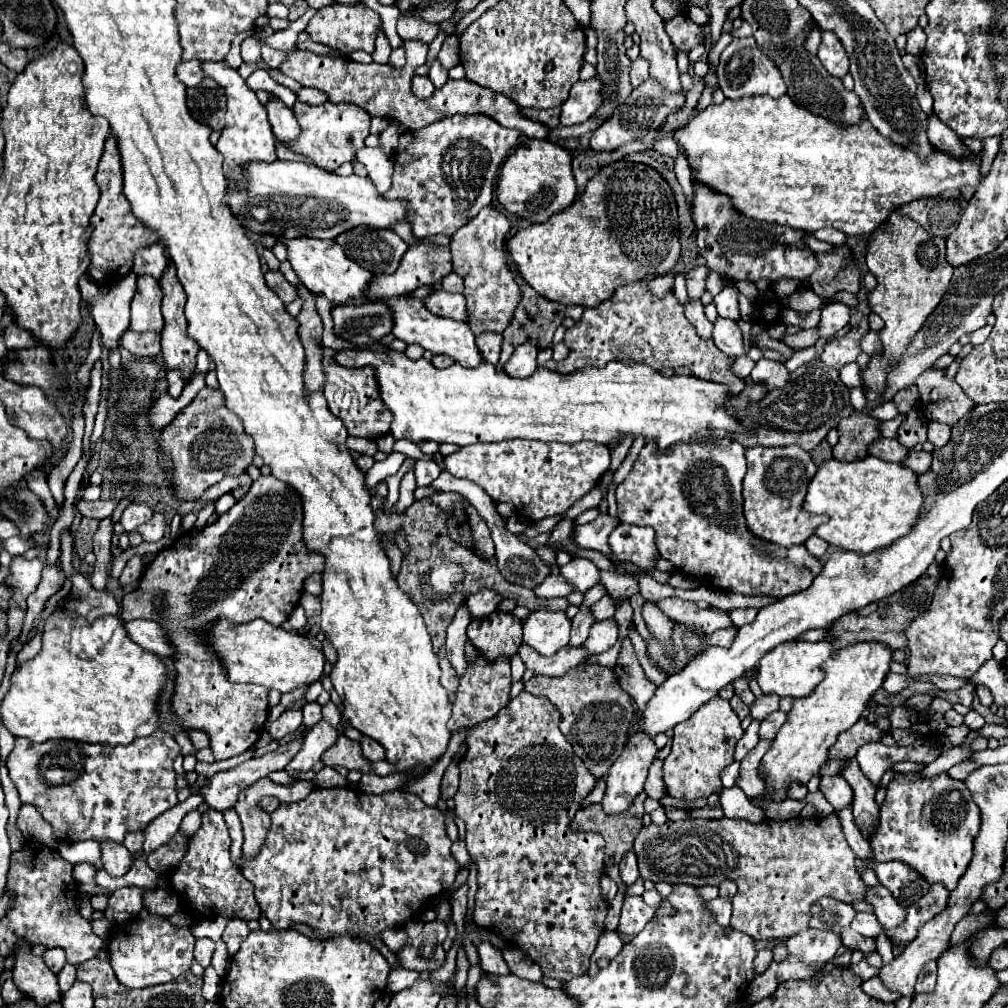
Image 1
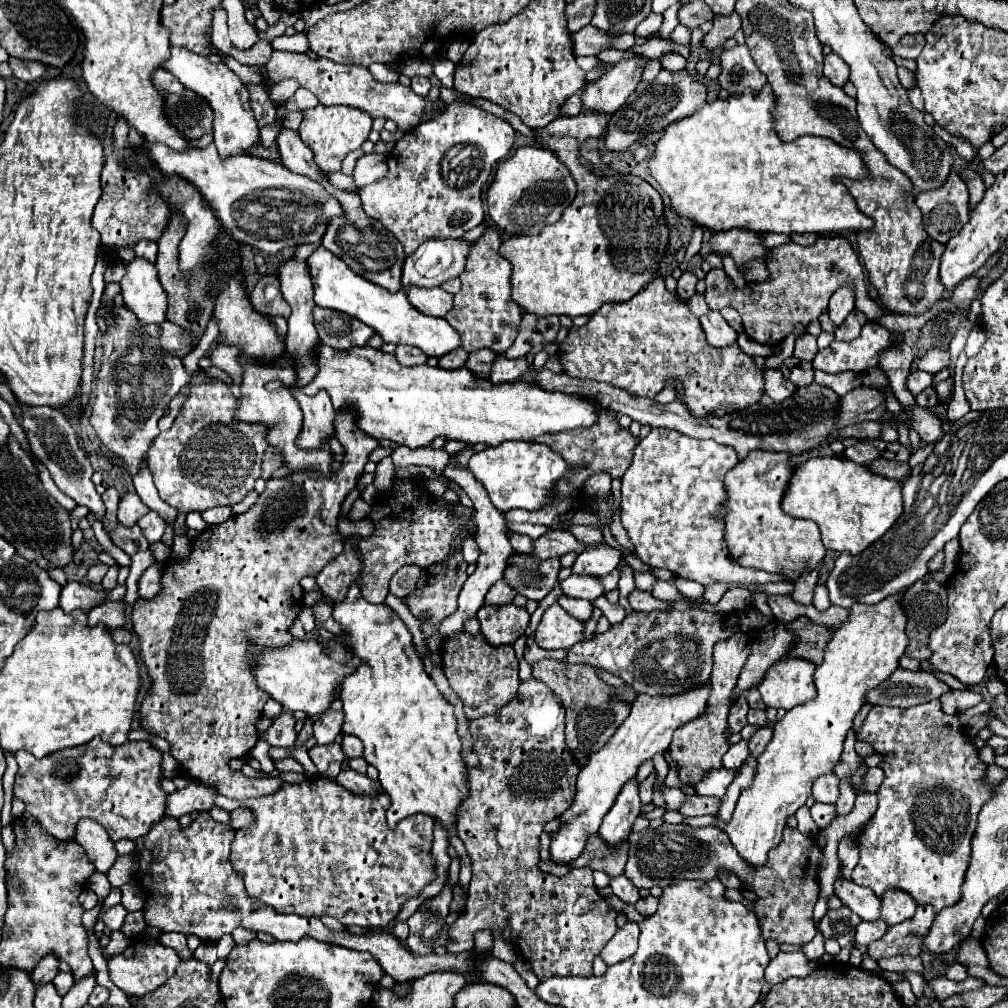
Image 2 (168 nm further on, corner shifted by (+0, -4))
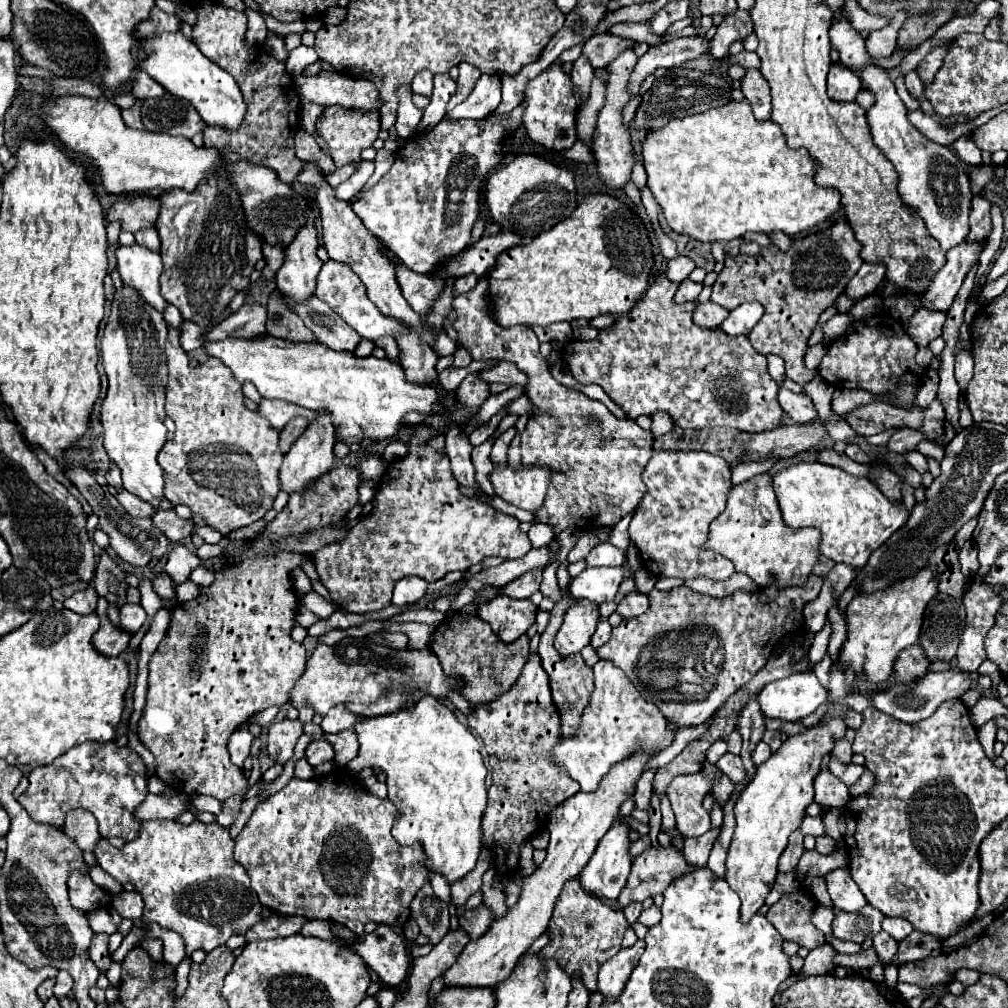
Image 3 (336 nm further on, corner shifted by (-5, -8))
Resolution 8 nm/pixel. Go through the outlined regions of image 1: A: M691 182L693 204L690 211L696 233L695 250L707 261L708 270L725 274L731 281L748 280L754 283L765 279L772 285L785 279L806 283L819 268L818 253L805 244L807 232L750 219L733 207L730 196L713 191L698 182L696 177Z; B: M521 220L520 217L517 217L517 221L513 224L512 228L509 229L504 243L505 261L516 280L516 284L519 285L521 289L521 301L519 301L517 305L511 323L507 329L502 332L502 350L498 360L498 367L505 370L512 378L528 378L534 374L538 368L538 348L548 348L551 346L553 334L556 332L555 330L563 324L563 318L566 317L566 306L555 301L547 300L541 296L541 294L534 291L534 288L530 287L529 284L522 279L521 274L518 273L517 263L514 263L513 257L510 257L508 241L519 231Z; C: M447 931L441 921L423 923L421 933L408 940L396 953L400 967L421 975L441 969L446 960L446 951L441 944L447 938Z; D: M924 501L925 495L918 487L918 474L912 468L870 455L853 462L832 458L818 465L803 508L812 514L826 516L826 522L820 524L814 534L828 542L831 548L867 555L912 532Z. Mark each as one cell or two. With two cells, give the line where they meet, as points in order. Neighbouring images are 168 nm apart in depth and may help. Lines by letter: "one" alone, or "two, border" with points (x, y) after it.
A: one
B: two, border (538, 347), (528, 342), (521, 343), (513, 349), (508, 361), (501, 367)
C: one
D: one

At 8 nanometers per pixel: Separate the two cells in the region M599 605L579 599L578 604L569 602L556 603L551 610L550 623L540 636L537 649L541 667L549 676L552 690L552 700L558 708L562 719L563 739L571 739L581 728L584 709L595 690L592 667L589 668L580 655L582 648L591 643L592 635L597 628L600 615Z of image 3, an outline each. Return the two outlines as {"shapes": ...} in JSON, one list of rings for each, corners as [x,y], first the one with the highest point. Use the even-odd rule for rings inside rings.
{"shapes":[[[[583,599],[567,608],[553,643],[560,655],[580,653],[582,648],[591,643],[601,617],[598,608],[598,604]]],[[[569,602],[556,603],[551,610],[550,623],[544,630],[544,633],[540,636],[540,643],[537,649],[539,659],[541,661],[541,667],[543,671],[546,671],[546,675],[549,676],[549,684],[552,690],[552,700],[558,708],[558,712],[562,719],[562,736],[563,739],[571,739],[576,736],[576,733],[581,728],[582,716],[584,709],[589,703],[592,697],[592,692],[595,690],[594,676],[592,667],[589,668],[580,653],[573,655],[562,656],[556,647],[554,647],[554,637],[558,633],[559,625],[561,625],[564,614],[567,608],[570,608]]]]}

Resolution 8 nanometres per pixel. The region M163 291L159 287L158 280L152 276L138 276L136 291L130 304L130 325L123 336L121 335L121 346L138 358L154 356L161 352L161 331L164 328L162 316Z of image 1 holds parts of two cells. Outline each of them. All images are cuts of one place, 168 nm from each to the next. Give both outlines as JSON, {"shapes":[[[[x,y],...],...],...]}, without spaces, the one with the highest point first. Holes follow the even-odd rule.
{"shapes":[[[[138,276],[136,291],[130,304],[130,325],[132,332],[161,333],[164,328],[162,316],[163,291],[158,280],[152,276]]],[[[130,329],[121,335],[121,346],[138,358],[154,356],[161,352],[161,335],[155,332],[137,333]]]]}

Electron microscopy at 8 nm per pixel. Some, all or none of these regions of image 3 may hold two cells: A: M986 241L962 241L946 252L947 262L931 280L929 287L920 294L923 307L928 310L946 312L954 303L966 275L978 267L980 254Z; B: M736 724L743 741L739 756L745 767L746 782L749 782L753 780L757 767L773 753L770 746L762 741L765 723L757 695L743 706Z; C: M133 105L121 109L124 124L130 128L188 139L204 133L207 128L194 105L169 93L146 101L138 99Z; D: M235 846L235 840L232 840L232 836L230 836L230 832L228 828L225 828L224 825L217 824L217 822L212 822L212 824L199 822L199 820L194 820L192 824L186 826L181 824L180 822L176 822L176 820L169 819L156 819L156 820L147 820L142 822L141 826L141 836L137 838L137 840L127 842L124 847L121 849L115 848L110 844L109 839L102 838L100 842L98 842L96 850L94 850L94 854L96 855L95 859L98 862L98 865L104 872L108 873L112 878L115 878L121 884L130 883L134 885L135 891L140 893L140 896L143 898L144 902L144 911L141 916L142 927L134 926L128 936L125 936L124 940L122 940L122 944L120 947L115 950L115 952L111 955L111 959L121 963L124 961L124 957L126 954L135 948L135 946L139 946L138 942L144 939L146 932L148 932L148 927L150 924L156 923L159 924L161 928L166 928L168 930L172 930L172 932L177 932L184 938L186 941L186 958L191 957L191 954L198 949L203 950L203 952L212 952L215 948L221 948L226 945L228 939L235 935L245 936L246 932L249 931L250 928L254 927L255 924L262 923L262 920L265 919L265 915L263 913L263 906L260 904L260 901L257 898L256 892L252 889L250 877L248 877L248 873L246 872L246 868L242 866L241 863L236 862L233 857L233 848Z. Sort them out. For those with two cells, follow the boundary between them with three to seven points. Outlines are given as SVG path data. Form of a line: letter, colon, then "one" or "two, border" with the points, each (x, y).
A: one
B: two, border (761, 741), (751, 752), (751, 760), (757, 766)
C: two, border (142, 101), (140, 105), (140, 121), (145, 128)
D: one

